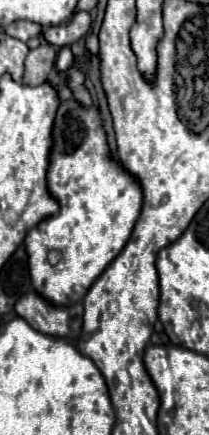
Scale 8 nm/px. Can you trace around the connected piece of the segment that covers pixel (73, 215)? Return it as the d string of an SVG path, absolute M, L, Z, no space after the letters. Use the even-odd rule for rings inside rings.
M74 98L60 102L52 126L46 186L60 204L58 230L52 232L46 244L28 244L28 270L40 296L48 296L52 304L70 306L86 296L92 282L120 254L142 210L140 182L112 158L104 120L96 106L84 108ZM52 250L62 252L56 266L48 262Z

